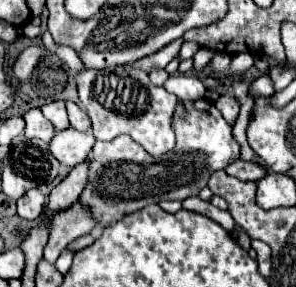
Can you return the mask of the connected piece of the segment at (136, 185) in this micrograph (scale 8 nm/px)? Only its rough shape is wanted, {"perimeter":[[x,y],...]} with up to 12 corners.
{"perimeter":[[209,100],[179,102],[159,158],[95,142],[79,202],[99,226],[197,196],[239,160]]}

